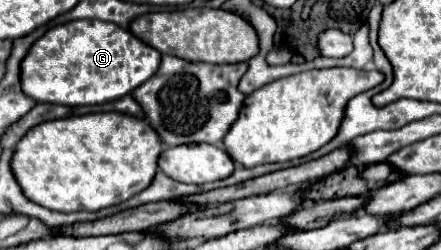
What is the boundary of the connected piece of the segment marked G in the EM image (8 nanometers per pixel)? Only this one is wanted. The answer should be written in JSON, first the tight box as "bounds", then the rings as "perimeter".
{"bounds":[20,21,160,105],"perimeter":[[[72,21],[48,29],[34,45],[28,49],[26,57],[20,63],[20,87],[22,91],[38,103],[54,105],[98,105],[106,101],[120,99],[132,89],[150,79],[160,65],[160,53],[140,39],[132,37],[128,29],[120,29],[114,23],[92,21]]]}

